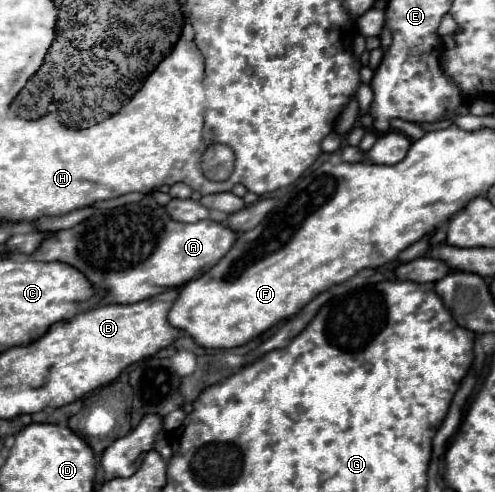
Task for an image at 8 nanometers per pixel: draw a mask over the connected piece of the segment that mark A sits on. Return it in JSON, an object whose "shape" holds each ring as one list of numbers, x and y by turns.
{"shape":[[125,204,107,212,93,214,91,218,69,230,49,234,45,242,41,242,41,250,37,250,33,258,41,262,63,262,83,272,93,288,105,290,101,304,135,304,155,294,161,294,167,288,179,288,189,280,201,276,203,272,211,270,229,252,235,240,237,234,217,224,215,220,199,220,193,224,185,224,173,220,163,206,149,208,141,204]]}

